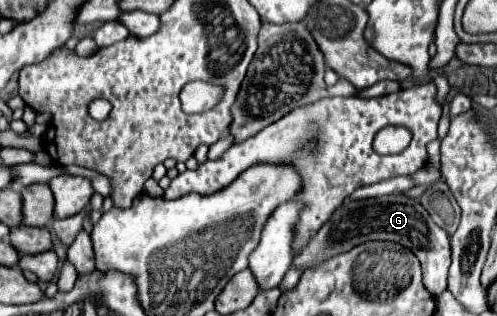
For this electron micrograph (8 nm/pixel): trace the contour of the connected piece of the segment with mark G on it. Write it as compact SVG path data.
M384 195L374 199L362 199L362 201L348 199L346 203L342 203L342 207L338 207L338 211L334 211L328 223L312 237L306 251L302 251L302 255L294 259L294 267L314 267L326 261L326 257L346 253L352 247L366 241L394 241L408 247L422 263L426 289L432 295L440 295L446 289L446 277L450 267L448 233L432 221L432 217L420 205L420 201L408 195Z

